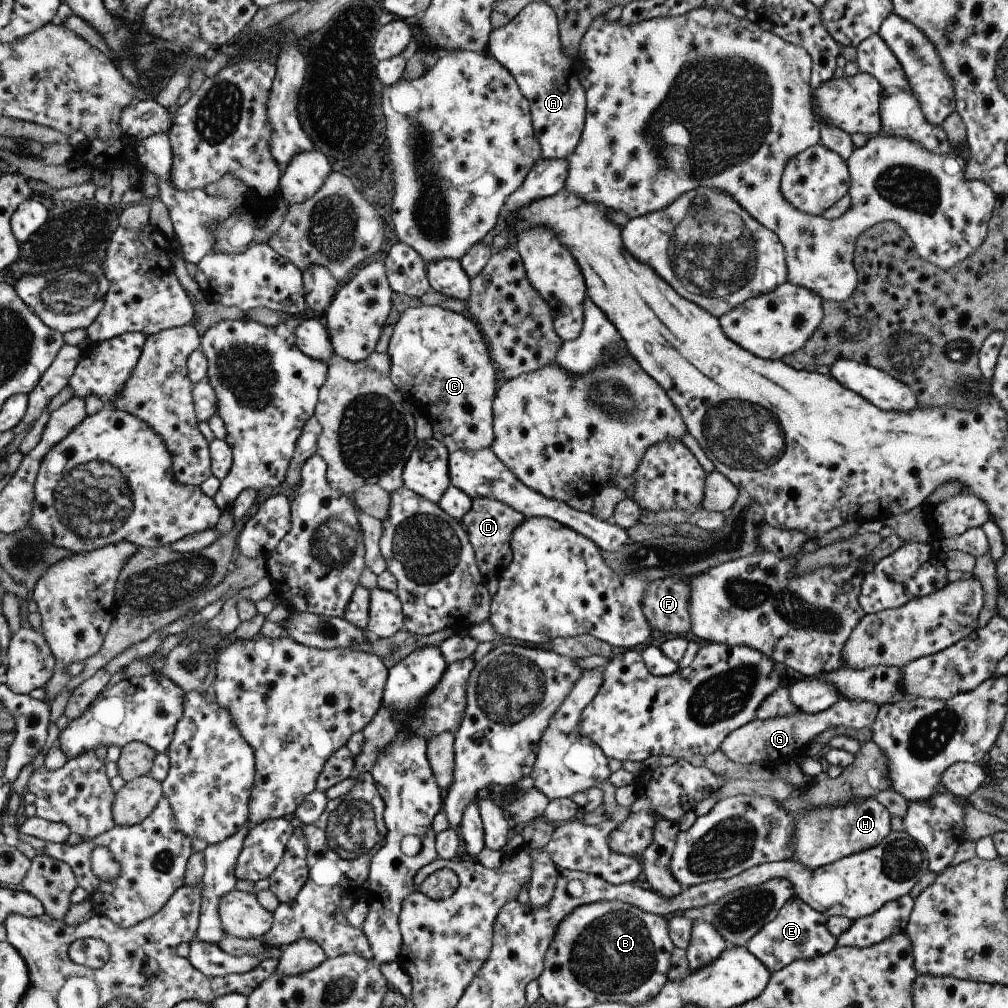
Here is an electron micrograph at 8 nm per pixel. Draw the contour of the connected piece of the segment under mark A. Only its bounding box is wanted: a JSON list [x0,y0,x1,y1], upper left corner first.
[485,1,586,159]

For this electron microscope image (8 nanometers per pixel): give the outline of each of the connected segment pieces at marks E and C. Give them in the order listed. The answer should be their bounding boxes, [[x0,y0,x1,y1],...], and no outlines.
[[744,896,836,972],[386,305,498,453]]

